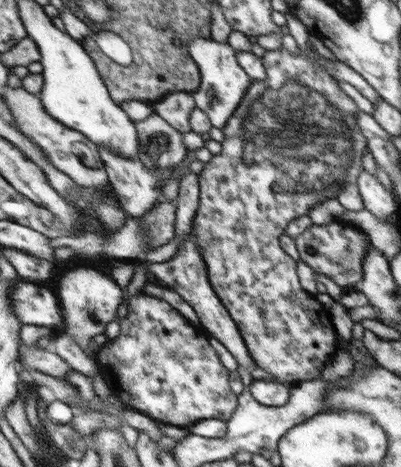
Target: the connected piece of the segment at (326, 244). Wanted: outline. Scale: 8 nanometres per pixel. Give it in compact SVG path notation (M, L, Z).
M340 222L322 226L313 224L295 238L295 243L300 258L312 268L315 274L320 273L328 276L338 286L359 286L364 278L364 258L366 251L369 251L370 244L364 244L364 238L358 232L354 232L352 228L344 228L344 226L340 226Z

